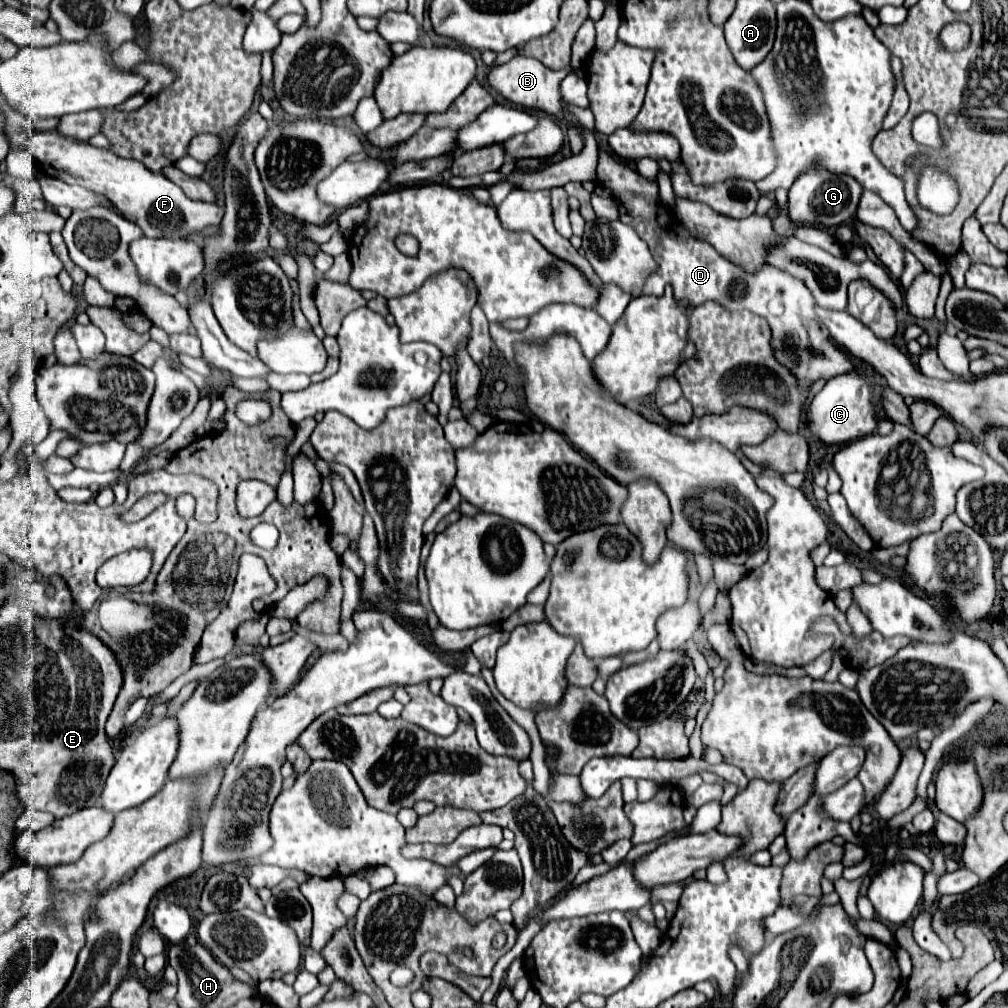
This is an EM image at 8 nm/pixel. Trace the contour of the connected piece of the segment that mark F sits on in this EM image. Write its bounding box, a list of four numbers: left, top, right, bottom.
[26,130,224,238]

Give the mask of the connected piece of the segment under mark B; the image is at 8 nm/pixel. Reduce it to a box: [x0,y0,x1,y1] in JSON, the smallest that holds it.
[488,56,584,154]

